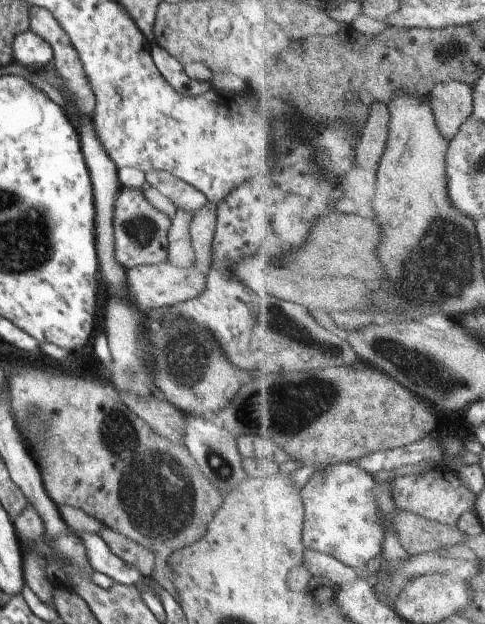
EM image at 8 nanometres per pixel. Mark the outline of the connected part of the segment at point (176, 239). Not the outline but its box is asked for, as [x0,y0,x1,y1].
[167,208,197,269]

